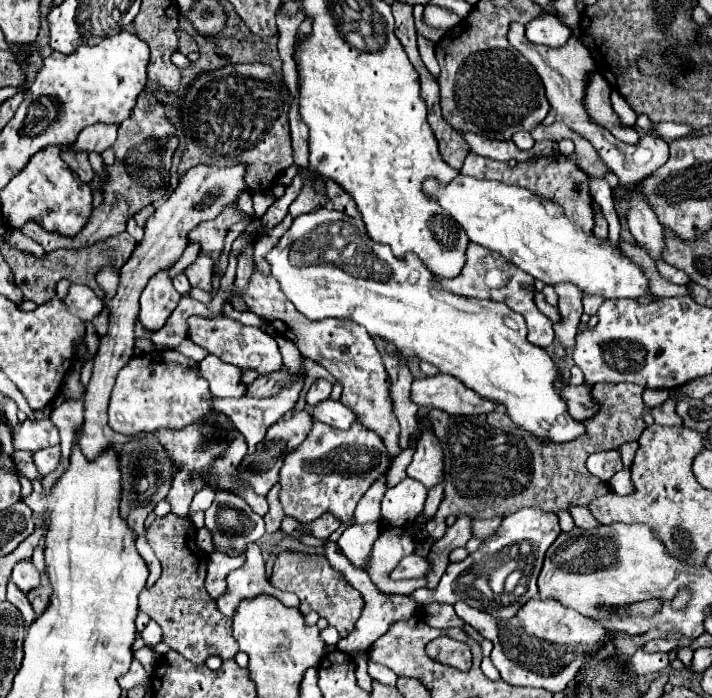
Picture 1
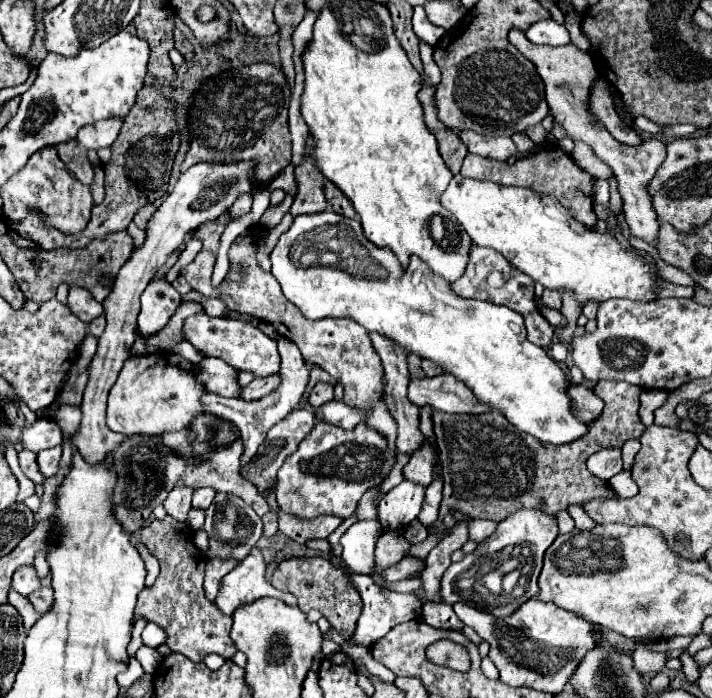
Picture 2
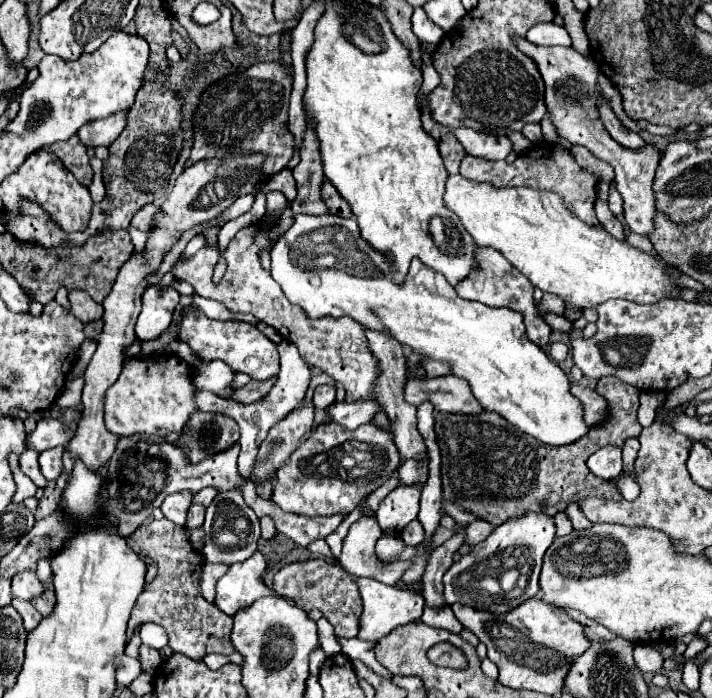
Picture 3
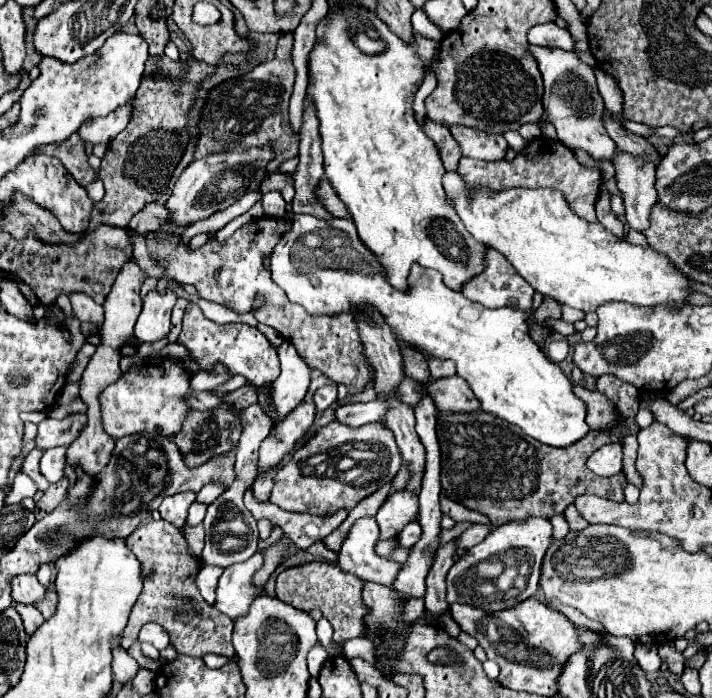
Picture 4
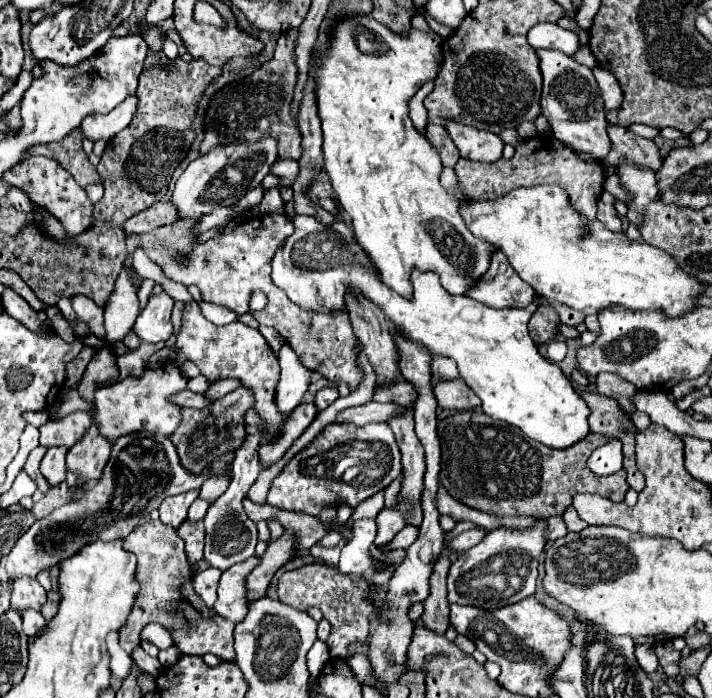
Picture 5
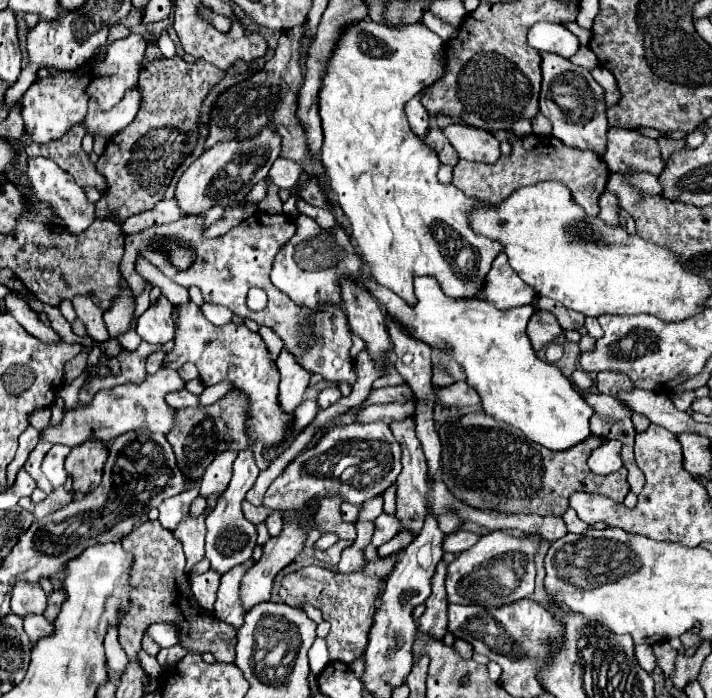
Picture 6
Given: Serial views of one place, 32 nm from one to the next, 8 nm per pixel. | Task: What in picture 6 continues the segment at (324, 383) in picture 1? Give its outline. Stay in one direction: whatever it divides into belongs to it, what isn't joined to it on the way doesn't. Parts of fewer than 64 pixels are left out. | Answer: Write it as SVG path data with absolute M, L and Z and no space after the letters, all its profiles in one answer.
M330 386L330 388L324 388L320 394L318 394L318 408L328 408L330 404L334 404L336 400L340 398L340 390L338 390L338 386Z

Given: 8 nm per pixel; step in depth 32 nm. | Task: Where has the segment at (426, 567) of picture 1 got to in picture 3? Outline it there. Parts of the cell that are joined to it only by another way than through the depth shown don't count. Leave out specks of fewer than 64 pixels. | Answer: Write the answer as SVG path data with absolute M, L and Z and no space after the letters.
M362 518L354 522L342 540L344 548L338 558L342 568L354 576L368 576L376 578L388 586L396 584L404 572L412 566L412 562L392 562L392 564L380 564L376 560L375 545L380 538L380 526L372 518Z

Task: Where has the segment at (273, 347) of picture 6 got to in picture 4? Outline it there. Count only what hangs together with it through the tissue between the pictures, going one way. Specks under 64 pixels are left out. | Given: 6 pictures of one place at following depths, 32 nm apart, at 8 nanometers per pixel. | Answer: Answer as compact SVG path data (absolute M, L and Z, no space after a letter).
M259 323L257 328L268 338L269 342L277 348L282 344L284 338L272 327Z

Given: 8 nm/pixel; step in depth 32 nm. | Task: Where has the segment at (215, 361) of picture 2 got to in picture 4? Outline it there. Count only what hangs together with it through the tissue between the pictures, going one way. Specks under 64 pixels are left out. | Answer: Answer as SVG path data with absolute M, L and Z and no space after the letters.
M216 364L212 370L198 370L192 378L190 384L194 390L218 390L222 384L226 384L232 378L232 374L222 368L222 364Z

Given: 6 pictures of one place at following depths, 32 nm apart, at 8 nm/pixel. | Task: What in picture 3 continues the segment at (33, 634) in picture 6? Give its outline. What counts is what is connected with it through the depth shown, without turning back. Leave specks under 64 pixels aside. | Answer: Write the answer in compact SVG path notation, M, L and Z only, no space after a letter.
M12 596L12 606L20 612L26 630L32 630L42 620L42 614L38 614L36 608L28 600L20 600L18 596Z

